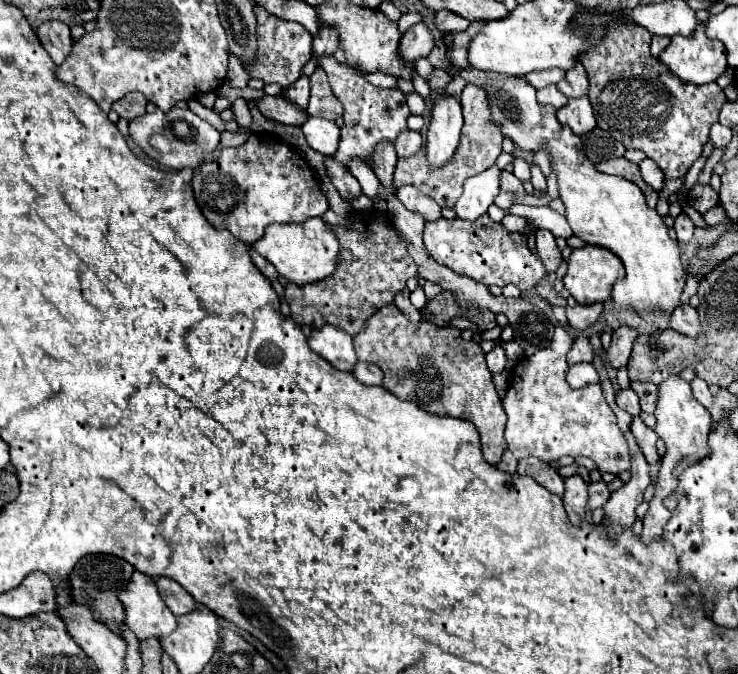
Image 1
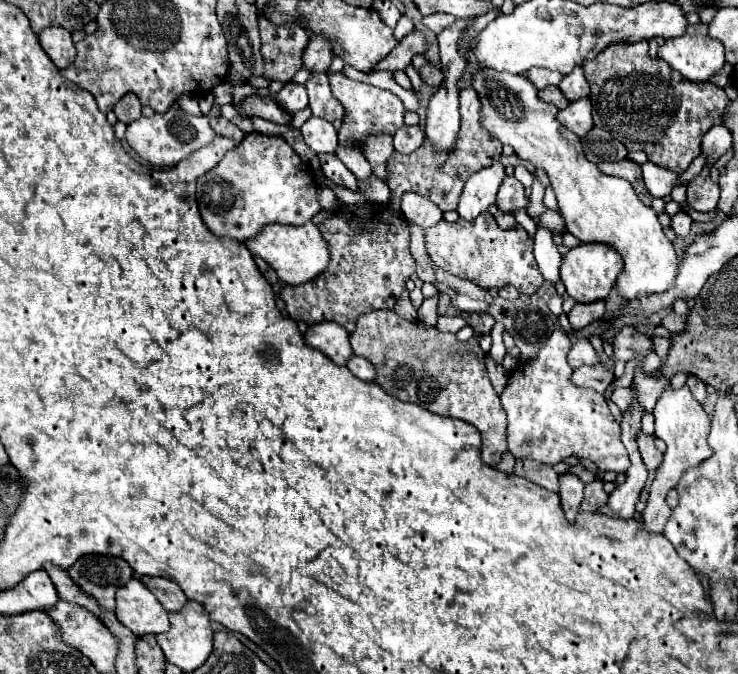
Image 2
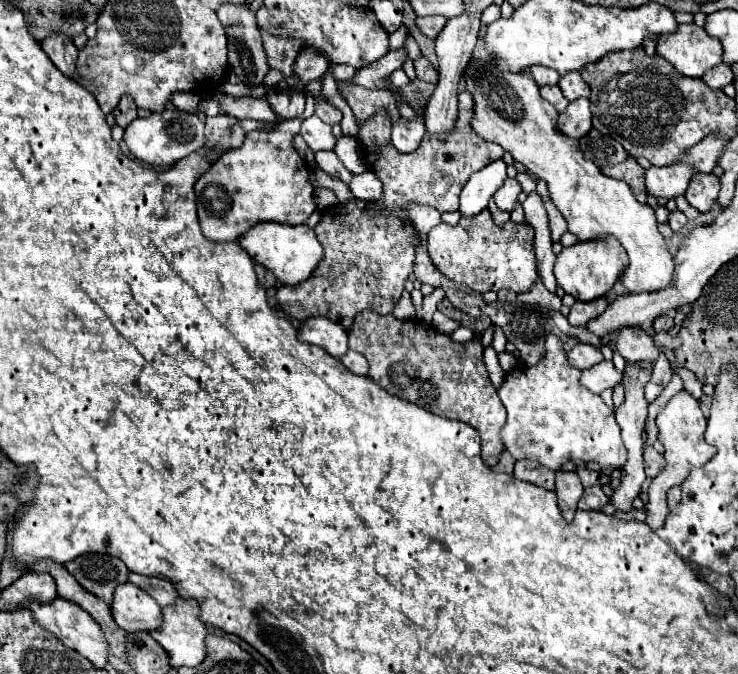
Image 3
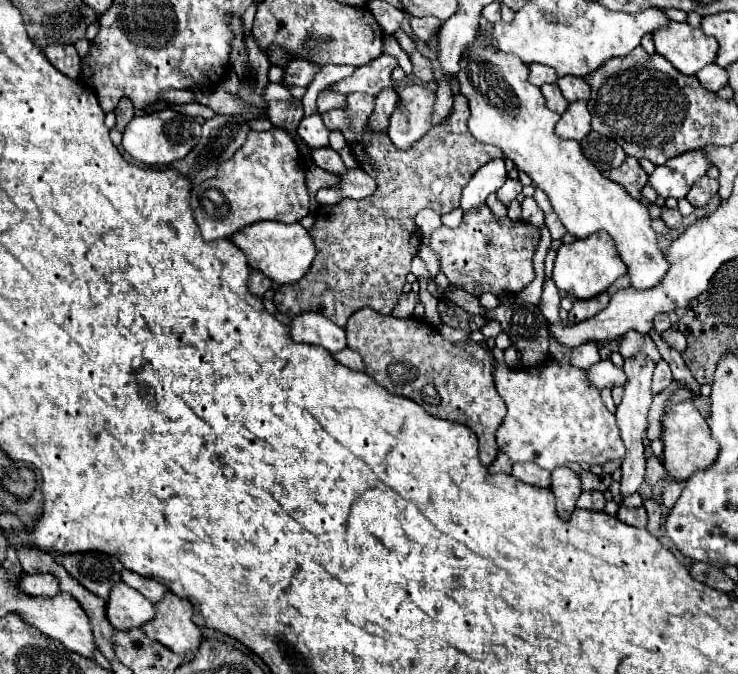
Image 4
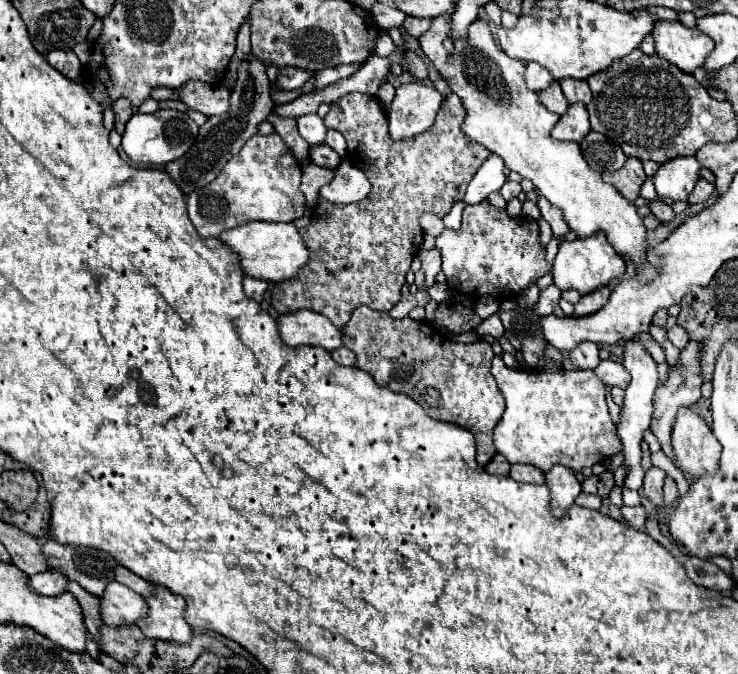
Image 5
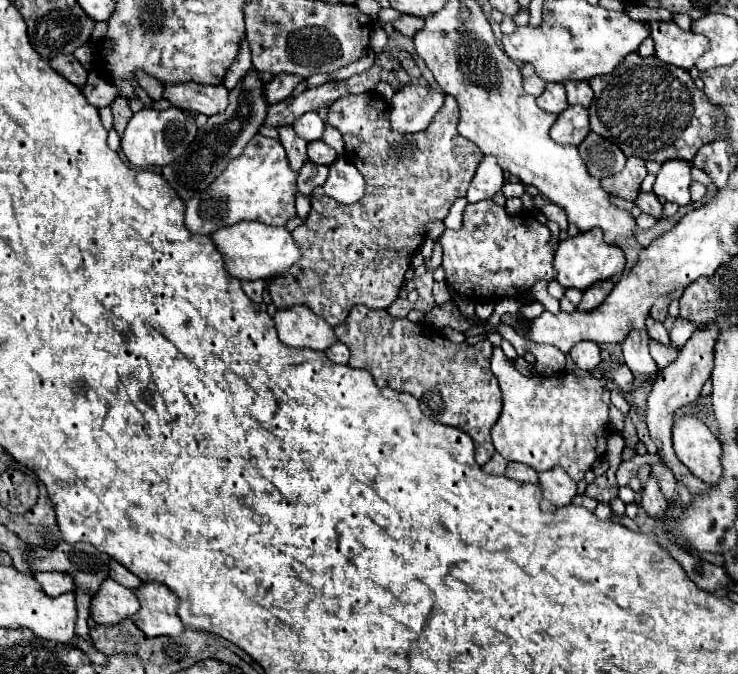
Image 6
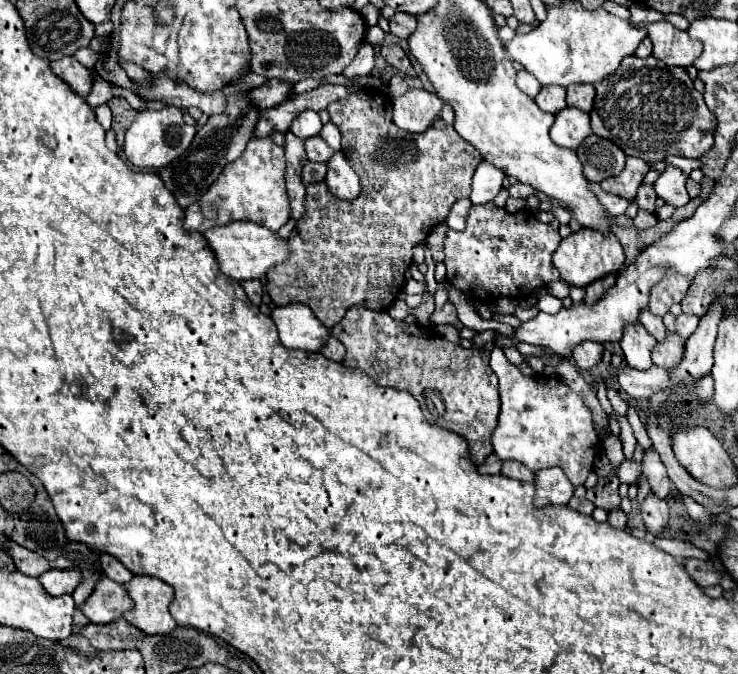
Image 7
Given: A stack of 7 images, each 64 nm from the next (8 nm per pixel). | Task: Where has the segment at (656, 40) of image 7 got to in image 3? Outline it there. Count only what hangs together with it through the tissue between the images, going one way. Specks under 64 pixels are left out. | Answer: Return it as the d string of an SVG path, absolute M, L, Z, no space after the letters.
M678 24L676 32L658 36L656 52L680 74L692 78L702 78L706 70L722 62L722 44L696 24Z

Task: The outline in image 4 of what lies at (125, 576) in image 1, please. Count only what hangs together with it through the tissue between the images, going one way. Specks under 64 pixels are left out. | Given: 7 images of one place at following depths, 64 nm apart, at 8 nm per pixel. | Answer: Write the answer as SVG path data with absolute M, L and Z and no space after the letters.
M76 552L76 554L52 554L54 560L66 568L86 590L100 598L108 598L114 582L120 582L124 566L118 558L104 552Z

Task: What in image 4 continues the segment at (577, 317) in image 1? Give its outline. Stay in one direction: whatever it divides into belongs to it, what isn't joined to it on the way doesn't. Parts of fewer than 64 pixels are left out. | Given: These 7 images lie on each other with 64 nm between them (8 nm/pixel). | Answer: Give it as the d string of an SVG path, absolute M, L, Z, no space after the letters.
M602 292L590 300L576 300L574 302L574 308L570 310L570 316L568 320L570 322L582 322L582 320L588 320L592 316L596 316L600 310L604 310L608 306L608 292Z

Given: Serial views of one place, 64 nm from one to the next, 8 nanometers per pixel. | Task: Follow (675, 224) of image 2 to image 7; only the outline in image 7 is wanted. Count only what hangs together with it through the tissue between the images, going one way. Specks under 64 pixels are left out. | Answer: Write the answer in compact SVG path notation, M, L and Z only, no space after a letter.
M642 184L642 186L638 188L638 194L636 194L636 204L638 204L638 208L654 212L654 202L656 202L654 186L652 186L652 184Z

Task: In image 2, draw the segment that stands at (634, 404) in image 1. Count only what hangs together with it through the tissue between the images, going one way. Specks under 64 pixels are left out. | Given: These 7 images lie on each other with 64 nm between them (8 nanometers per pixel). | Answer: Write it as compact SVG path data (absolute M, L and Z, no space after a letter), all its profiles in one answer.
M616 388L614 394L612 394L612 402L614 402L620 410L628 408L628 404L632 402L632 390L630 390L630 388Z

